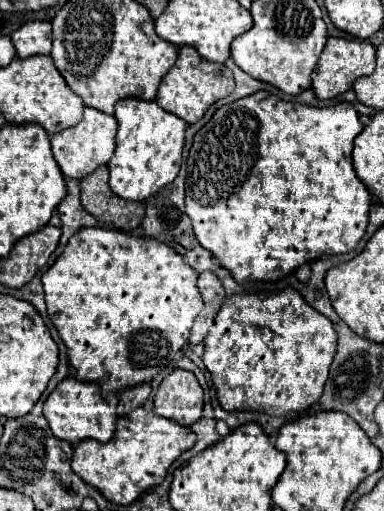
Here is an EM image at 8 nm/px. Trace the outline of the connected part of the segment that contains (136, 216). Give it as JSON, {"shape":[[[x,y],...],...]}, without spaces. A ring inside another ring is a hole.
{"shape":[[[98,166],[92,174],[80,180],[82,208],[100,224],[110,224],[116,230],[132,232],[144,218],[142,202],[120,200],[108,186],[108,168]]]}

